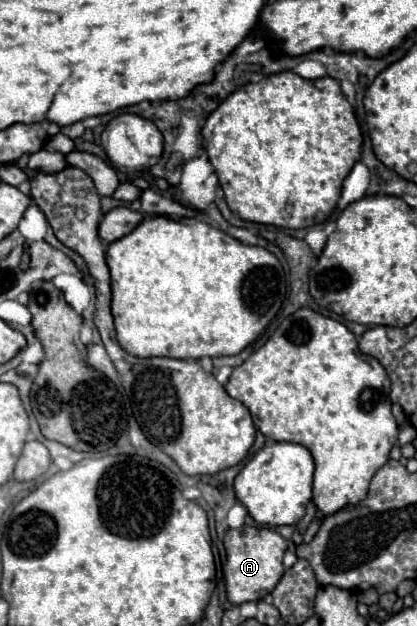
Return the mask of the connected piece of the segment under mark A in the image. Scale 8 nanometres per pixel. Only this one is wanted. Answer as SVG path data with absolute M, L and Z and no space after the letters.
M243 526L229 530L225 536L226 563L223 566L227 600L231 604L263 600L283 576L283 554L287 550L285 538L271 528Z

